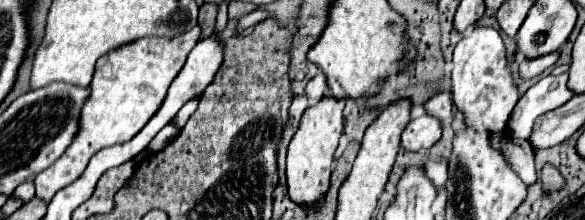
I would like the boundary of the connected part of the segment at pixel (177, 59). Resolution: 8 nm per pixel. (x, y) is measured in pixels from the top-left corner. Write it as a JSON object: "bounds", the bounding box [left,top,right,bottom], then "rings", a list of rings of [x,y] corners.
{"bounds":[36,25,202,203],"rings":[[[196,25],[178,37],[140,37],[138,41],[126,43],[100,57],[90,83],[92,95],[82,109],[80,133],[58,161],[36,177],[36,195],[40,199],[50,203],[56,191],[70,185],[84,173],[94,153],[104,147],[130,141],[150,121],[150,117],[154,117],[168,93],[170,83],[184,67],[192,47],[198,43],[200,33],[202,29]]]}

